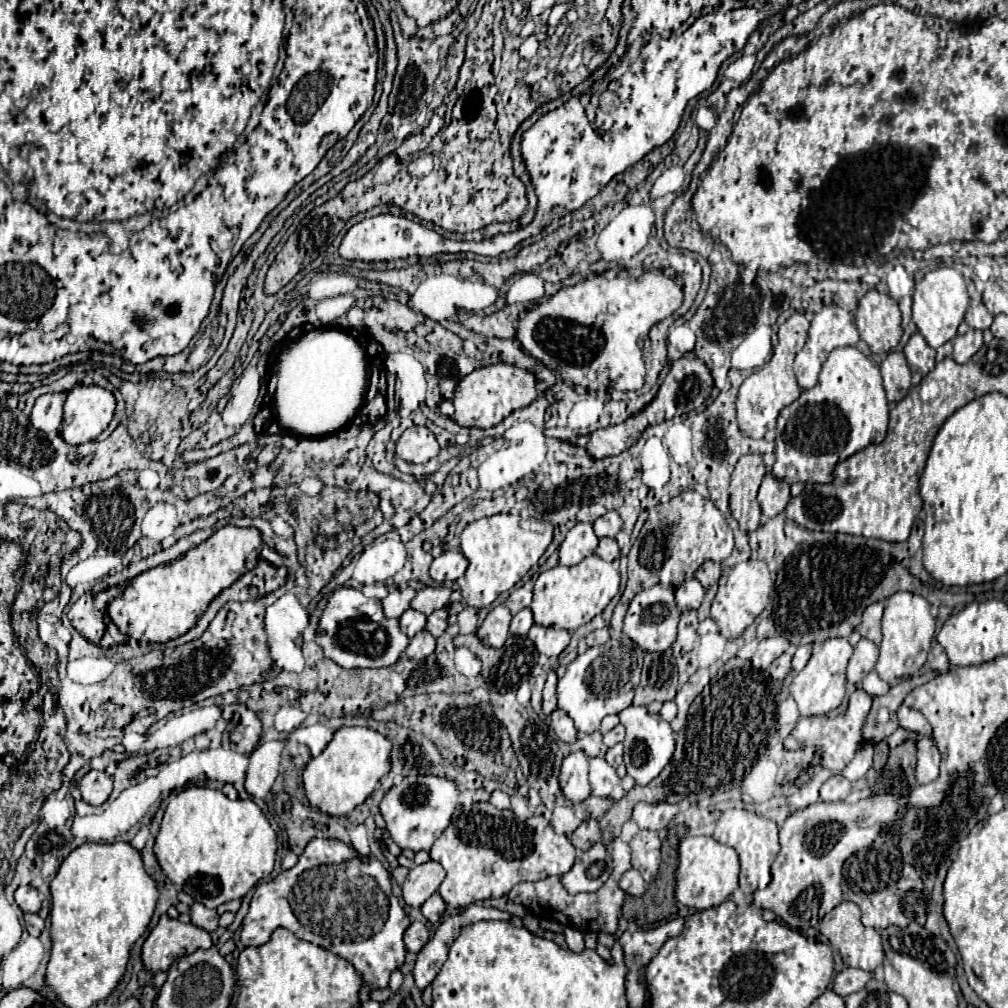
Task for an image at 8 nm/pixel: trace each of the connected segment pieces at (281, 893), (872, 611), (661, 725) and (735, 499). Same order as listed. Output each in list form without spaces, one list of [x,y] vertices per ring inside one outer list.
[[[315,838],[293,868],[257,886],[241,926],[241,942],[245,946],[265,944],[271,932],[283,926],[297,938],[325,946],[349,960],[363,976],[363,982],[375,990],[385,988],[391,972],[403,966],[403,932],[409,922],[403,906],[391,894],[389,872],[377,858],[359,856],[351,846],[335,838]]]
[[[875,602],[869,604],[861,616],[861,624],[859,624],[859,634],[863,638],[873,640],[875,644],[881,642],[881,616],[883,616],[883,602]]]
[[[629,706],[623,712],[619,712],[621,724],[627,728],[625,736],[625,766],[627,774],[637,782],[637,784],[649,784],[659,772],[665,768],[665,764],[671,760],[673,750],[675,750],[675,738],[669,722],[665,722],[659,714],[649,714],[645,706]]]
[[[743,456],[731,476],[729,506],[739,528],[753,532],[760,526],[761,509],[757,501],[759,484],[765,476],[765,464],[761,456]]]

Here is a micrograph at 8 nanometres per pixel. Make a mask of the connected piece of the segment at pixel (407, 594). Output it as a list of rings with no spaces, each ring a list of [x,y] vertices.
[[[397,588],[393,592],[387,594],[387,598],[383,600],[383,612],[387,618],[401,618],[401,614],[409,608],[409,602],[413,600],[415,590],[407,588]]]

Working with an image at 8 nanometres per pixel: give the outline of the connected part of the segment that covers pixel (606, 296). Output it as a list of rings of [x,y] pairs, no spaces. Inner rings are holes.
[[[627,270],[621,271],[615,278],[591,276],[573,286],[561,288],[551,298],[537,304],[517,322],[517,334],[521,348],[529,352],[533,358],[543,362],[553,372],[561,374],[563,380],[571,380],[573,384],[583,384],[591,392],[603,388],[615,390],[639,390],[645,378],[645,362],[641,356],[643,340],[649,334],[649,328],[659,320],[671,316],[683,302],[681,288],[673,282],[673,278],[665,276],[661,270],[649,270],[639,278],[629,278]]]

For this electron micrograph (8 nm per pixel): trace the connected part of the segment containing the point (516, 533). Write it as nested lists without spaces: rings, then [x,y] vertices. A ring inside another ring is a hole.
[[[493,514],[471,522],[461,534],[461,550],[469,560],[463,576],[463,602],[473,608],[487,608],[493,600],[511,590],[537,564],[541,554],[553,540],[553,526],[535,522],[537,518],[521,518],[513,514]],[[531,520],[531,522],[529,522]]]

